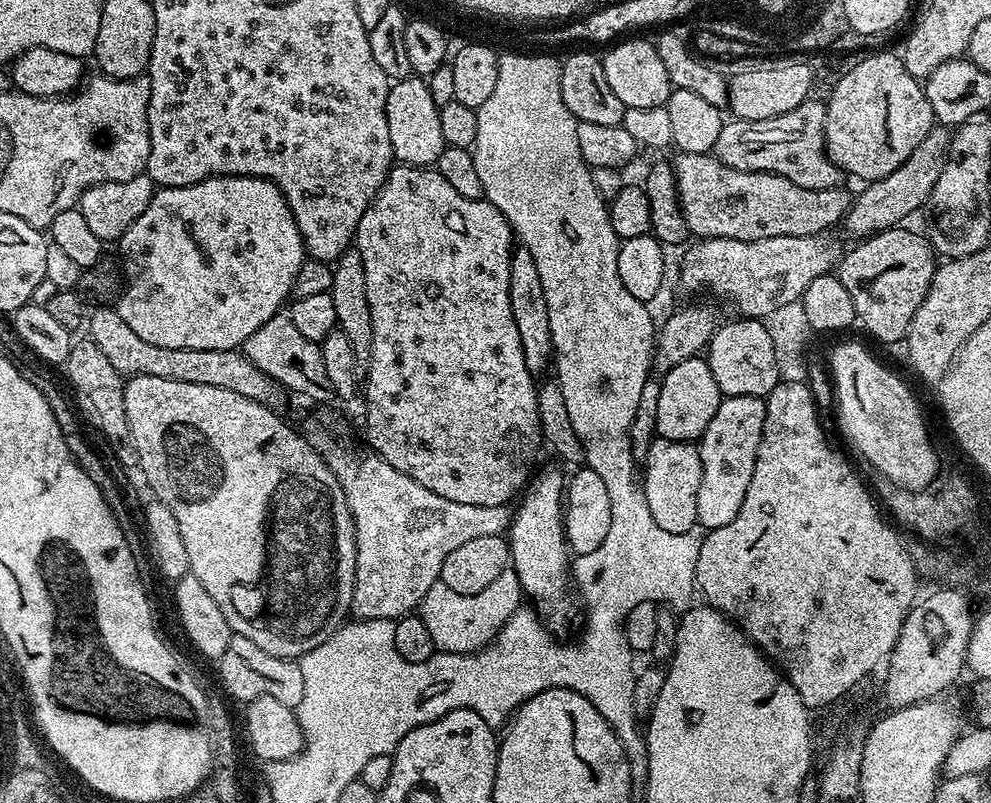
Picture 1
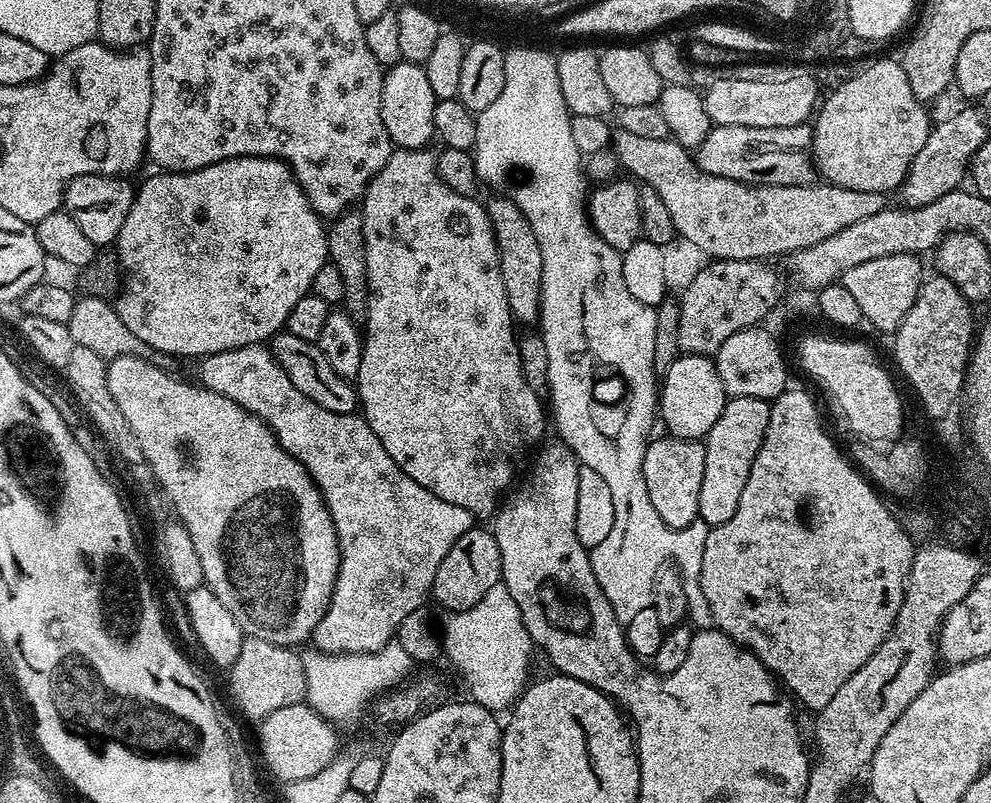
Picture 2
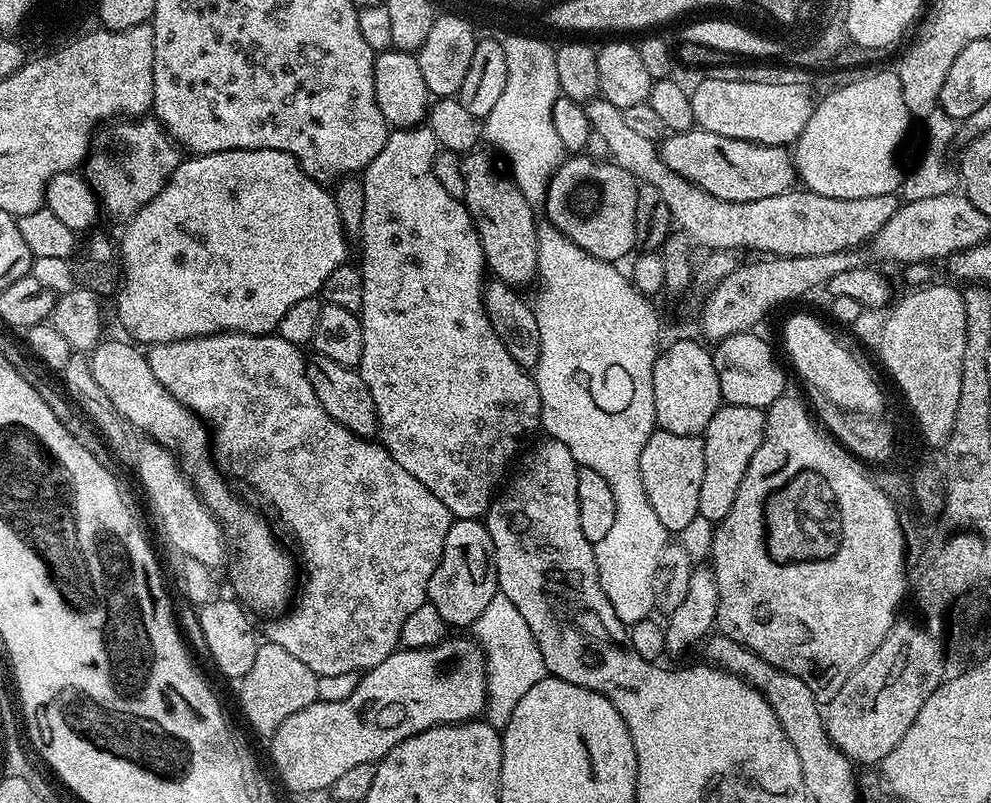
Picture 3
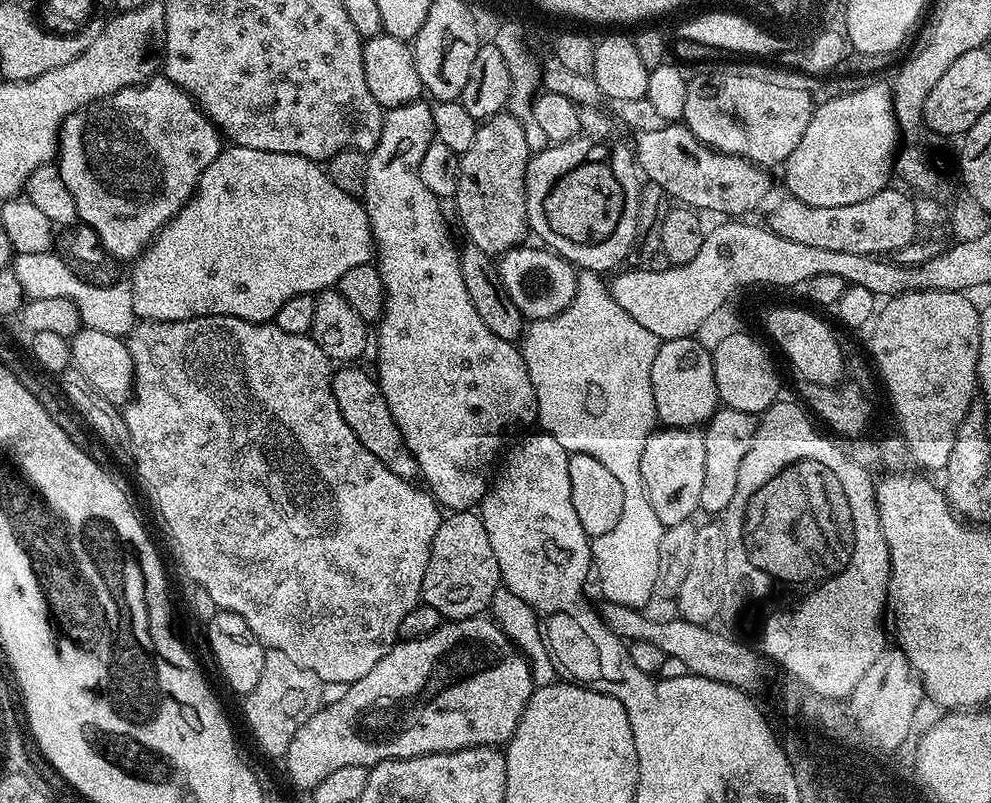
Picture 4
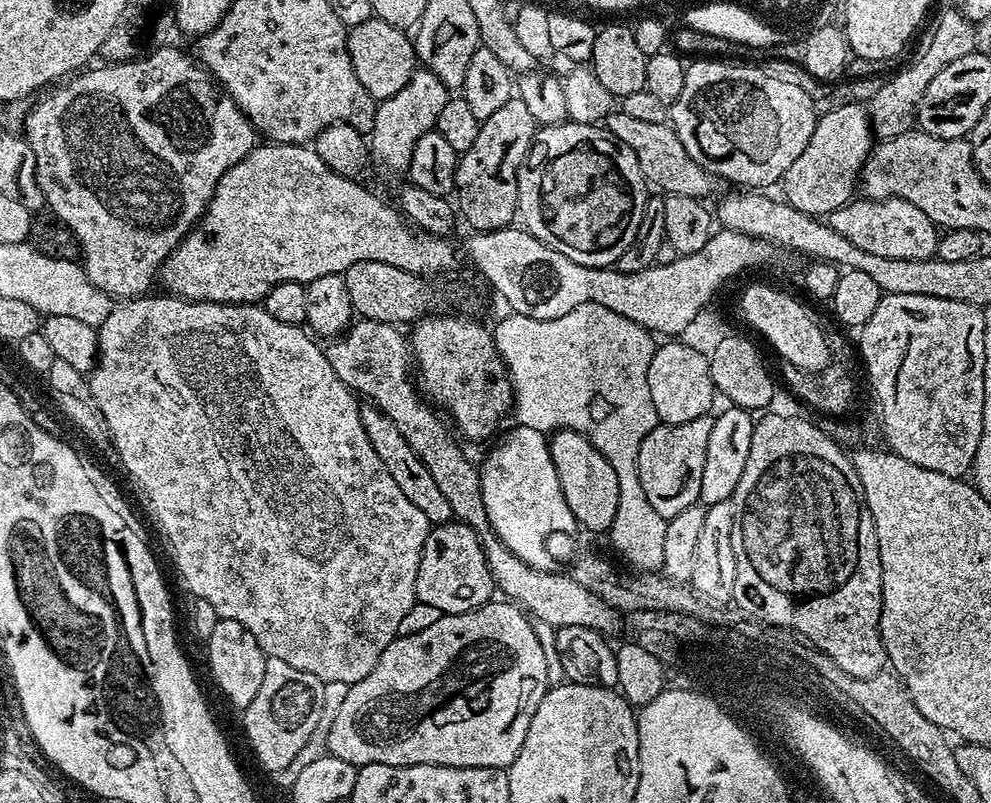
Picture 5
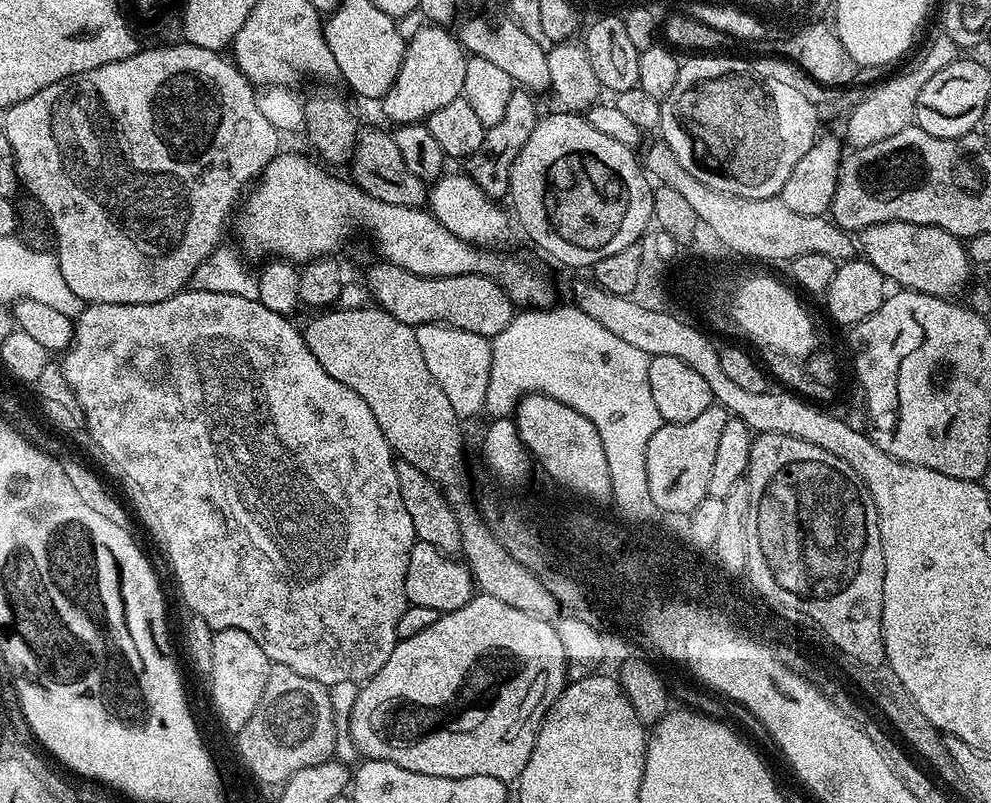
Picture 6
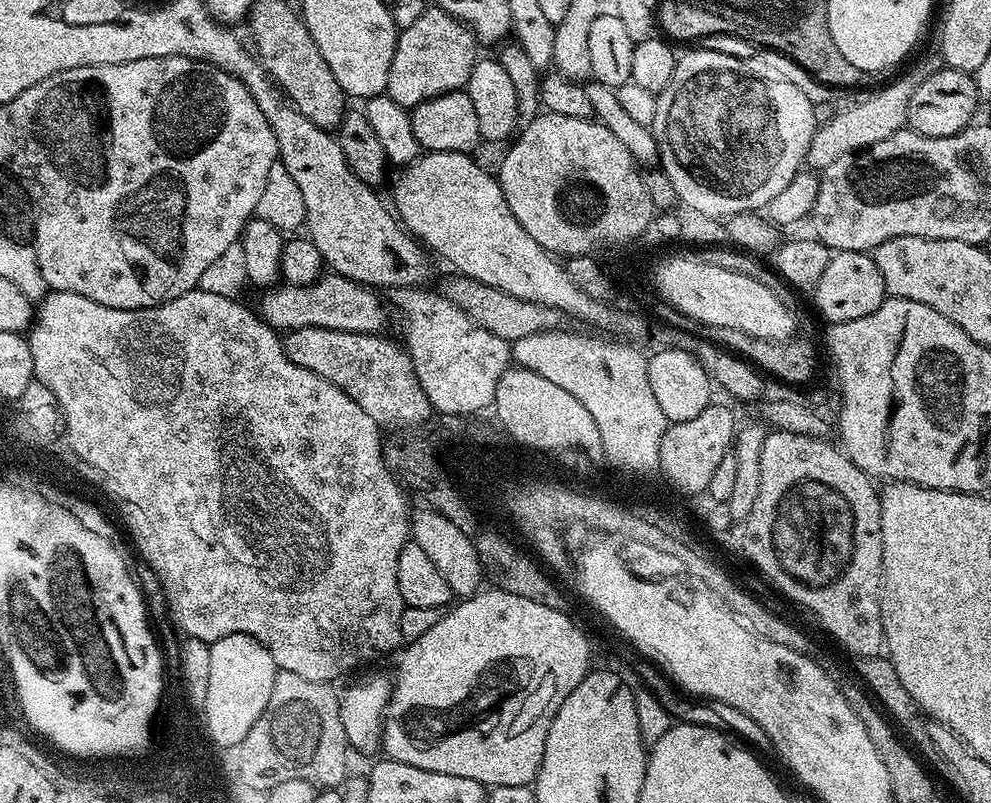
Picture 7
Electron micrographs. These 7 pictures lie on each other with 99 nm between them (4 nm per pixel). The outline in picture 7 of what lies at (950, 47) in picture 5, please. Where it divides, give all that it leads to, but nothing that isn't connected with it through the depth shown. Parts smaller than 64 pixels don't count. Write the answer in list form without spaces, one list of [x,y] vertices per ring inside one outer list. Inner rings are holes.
[[[920,64],[917,68],[909,70],[905,76],[897,78],[893,84],[880,88],[877,92],[869,94],[865,100],[844,108],[833,120],[828,120],[817,127],[812,145],[808,151],[807,163],[813,169],[822,170],[830,166],[830,162],[838,162],[838,158],[859,154],[864,149],[890,138],[895,132],[905,131],[908,122],[908,103],[914,98],[914,90],[930,74],[930,68]]]

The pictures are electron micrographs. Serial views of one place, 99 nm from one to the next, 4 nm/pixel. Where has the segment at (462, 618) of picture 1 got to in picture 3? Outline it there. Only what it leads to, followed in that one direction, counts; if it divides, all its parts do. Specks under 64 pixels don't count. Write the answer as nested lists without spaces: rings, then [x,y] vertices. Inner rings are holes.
[[[499,594],[490,598],[490,606],[482,610],[474,631],[474,639],[484,652],[484,674],[488,678],[488,700],[482,716],[489,726],[503,730],[510,722],[510,714],[514,714],[514,706],[547,676],[545,660],[538,642],[534,642],[534,634],[530,634],[530,626],[526,626],[526,618],[522,618],[510,598]]]

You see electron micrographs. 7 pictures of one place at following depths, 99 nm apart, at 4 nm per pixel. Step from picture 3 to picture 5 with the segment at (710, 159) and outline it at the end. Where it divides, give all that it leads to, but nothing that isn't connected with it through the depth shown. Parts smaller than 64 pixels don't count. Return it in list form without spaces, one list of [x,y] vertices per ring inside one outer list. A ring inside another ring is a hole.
[[[617,111],[608,116],[606,128],[619,143],[630,149],[634,158],[638,158],[638,166],[645,181],[652,186],[657,184],[661,193],[705,198],[718,185],[717,177],[710,175],[690,158],[690,154],[686,154],[682,142],[678,142],[678,134],[667,123],[641,122],[638,118],[630,118],[630,114]]]

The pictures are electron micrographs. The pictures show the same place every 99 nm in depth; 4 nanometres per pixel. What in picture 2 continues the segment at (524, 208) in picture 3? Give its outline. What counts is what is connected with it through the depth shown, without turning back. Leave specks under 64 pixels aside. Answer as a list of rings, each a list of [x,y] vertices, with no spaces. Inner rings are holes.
[[[500,194],[497,200],[487,201],[488,217],[494,230],[494,238],[498,246],[498,258],[502,270],[502,290],[506,290],[506,302],[510,306],[510,314],[517,325],[532,326],[539,321],[540,303],[542,302],[542,246],[538,238],[534,238],[534,230],[530,230],[530,222],[526,222],[526,214],[514,206],[507,196]]]

